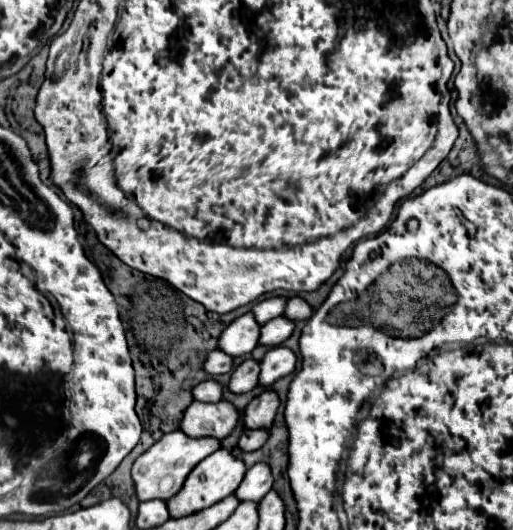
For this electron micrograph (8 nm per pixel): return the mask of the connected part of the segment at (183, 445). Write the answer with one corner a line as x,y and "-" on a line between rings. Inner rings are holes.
175,430
165,434
161,440
157,440
149,450
145,450
131,468
131,478
135,484
135,496
137,500
145,502
145,500
169,500
171,496
175,496
187,474
193,470
193,466
197,466
203,458
207,458
209,454
213,454
215,450
219,450
219,440
217,438
189,438
183,432

